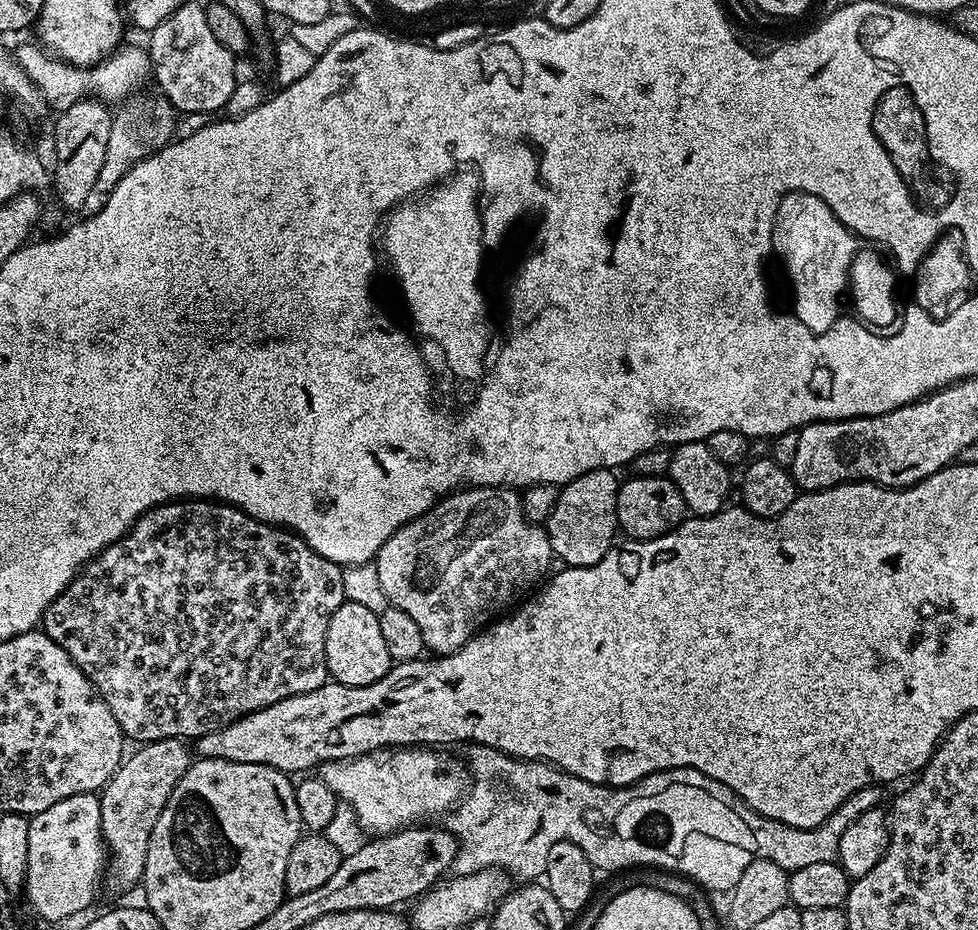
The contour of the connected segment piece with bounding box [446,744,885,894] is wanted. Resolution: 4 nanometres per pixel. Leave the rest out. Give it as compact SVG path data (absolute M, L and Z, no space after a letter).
M485 744L471 745L467 751L470 787L462 802L446 816L446 827L455 836L458 845L451 866L456 876L503 870L509 877L517 876L520 882L532 882L543 877L550 846L554 846L554 842L569 840L582 846L586 858L590 858L593 868L597 870L605 868L608 872L616 872L619 868L636 870L641 866L651 866L675 872L712 892L728 894L738 878L742 878L742 870L746 870L752 860L763 860L773 855L772 844L788 847L788 853L779 857L778 863L789 873L797 872L802 866L811 866L813 862L835 861L838 842L842 842L846 826L866 814L866 810L879 808L885 803L883 787L863 788L846 798L846 802L842 802L842 806L838 806L838 810L834 810L834 814L830 814L830 818L816 828L785 828L758 815L722 782L693 768L671 768L644 776L634 784L609 786L591 784L543 760L517 760Z

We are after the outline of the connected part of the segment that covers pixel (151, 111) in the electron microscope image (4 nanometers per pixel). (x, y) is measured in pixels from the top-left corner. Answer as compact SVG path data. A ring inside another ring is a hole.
M162 96L154 98L135 97L125 110L118 112L112 121L110 139L107 143L105 161L98 172L96 192L107 194L125 177L125 174L151 152L156 152L172 142L175 137L177 113L172 104Z

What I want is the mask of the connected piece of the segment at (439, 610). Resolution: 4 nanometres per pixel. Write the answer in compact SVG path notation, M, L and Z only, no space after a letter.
M465 487L463 490L457 490L445 496L429 512L422 514L417 520L403 524L393 536L386 538L386 542L378 550L374 563L377 568L382 591L386 594L386 598L391 607L397 608L398 610L406 610L406 614L410 614L410 618L414 618L414 622L418 622L418 630L422 630L422 642L429 653L437 656L448 656L452 652L457 652L463 644L470 642L472 636L475 636L478 632L483 632L497 617L507 613L521 597L531 593L549 575L548 567L554 564L550 538L548 537L547 531L541 525L532 524L528 520L525 520L520 498L521 493L515 488Z

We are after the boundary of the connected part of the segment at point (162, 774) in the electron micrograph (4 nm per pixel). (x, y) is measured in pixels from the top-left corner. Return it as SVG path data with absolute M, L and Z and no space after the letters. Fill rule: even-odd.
M166 738L140 744L137 752L121 763L99 793L102 810L102 834L106 845L106 888L112 892L128 892L144 878L146 850L150 850L150 834L182 774L192 765L194 752L184 740Z

